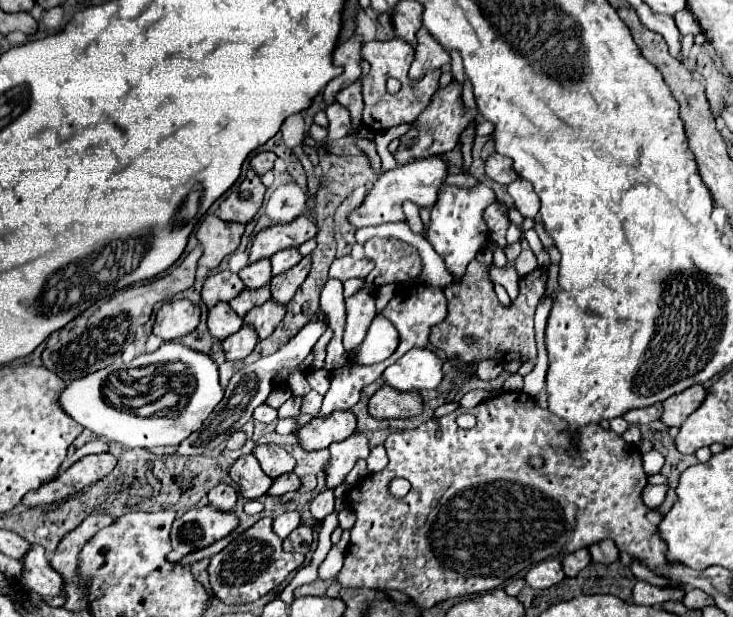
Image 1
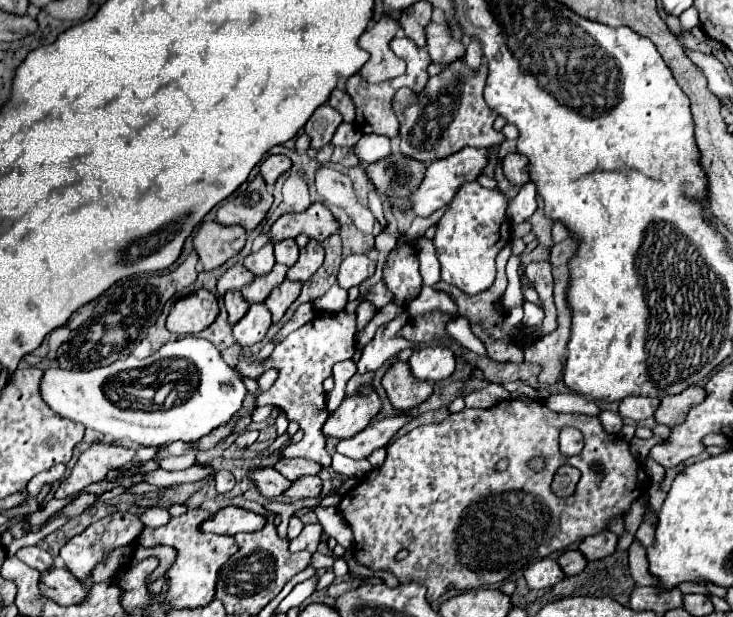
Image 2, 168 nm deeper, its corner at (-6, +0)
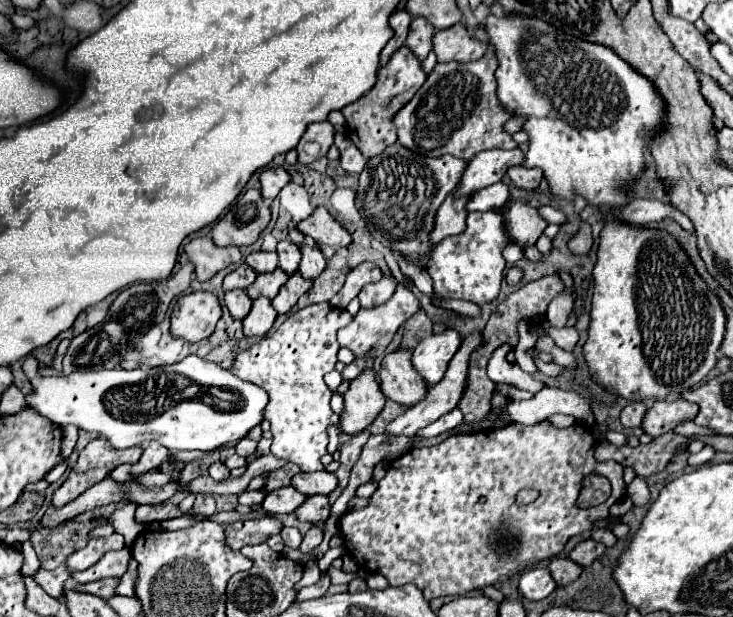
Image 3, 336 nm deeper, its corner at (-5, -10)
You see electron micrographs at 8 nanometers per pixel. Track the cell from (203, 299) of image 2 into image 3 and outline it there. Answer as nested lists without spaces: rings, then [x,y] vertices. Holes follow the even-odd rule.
[[[192,292],[178,300],[172,312],[170,332],[186,342],[206,340],[222,316],[218,298],[212,292]]]

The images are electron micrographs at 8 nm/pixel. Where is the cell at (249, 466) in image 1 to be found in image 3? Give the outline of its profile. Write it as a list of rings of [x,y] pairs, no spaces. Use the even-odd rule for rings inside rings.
[[[284,486],[284,488],[272,490],[272,492],[266,494],[266,498],[264,498],[264,502],[262,502],[262,510],[266,510],[268,514],[294,512],[304,500],[306,500],[306,496],[300,494],[296,488]]]

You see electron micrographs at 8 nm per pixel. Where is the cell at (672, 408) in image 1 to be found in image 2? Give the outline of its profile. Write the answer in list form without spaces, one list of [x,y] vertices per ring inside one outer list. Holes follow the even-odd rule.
[[[691,386],[675,396],[663,396],[663,400],[655,412],[655,420],[657,420],[657,424],[673,428],[685,420],[689,408],[701,404],[703,400],[705,400],[705,390],[701,386]]]

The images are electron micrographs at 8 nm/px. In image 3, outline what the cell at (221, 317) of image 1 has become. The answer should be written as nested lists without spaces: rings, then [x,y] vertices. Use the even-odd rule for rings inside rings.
[[[230,290],[226,292],[226,308],[230,310],[232,318],[246,318],[250,308],[252,308],[252,300],[248,298],[248,294],[244,290]]]

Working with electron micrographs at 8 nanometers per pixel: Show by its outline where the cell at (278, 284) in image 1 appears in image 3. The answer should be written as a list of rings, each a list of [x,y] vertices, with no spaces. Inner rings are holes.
[[[306,236],[304,242],[300,244],[300,252],[302,252],[302,262],[300,262],[298,272],[302,274],[304,280],[314,280],[314,278],[320,276],[320,272],[324,270],[326,258],[324,258],[324,254],[318,250],[316,242],[314,242],[310,236]]]

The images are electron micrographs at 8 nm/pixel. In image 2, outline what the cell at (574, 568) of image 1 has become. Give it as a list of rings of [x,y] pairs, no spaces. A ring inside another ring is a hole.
[[[565,550],[559,558],[557,558],[561,570],[567,574],[567,576],[575,576],[579,572],[583,572],[587,560],[585,556],[579,552],[579,550]]]

